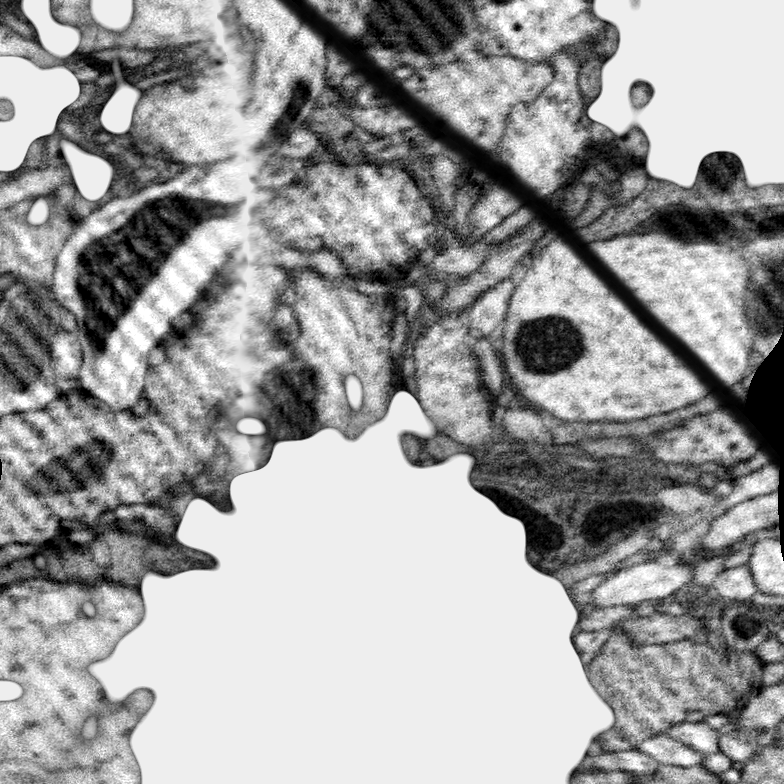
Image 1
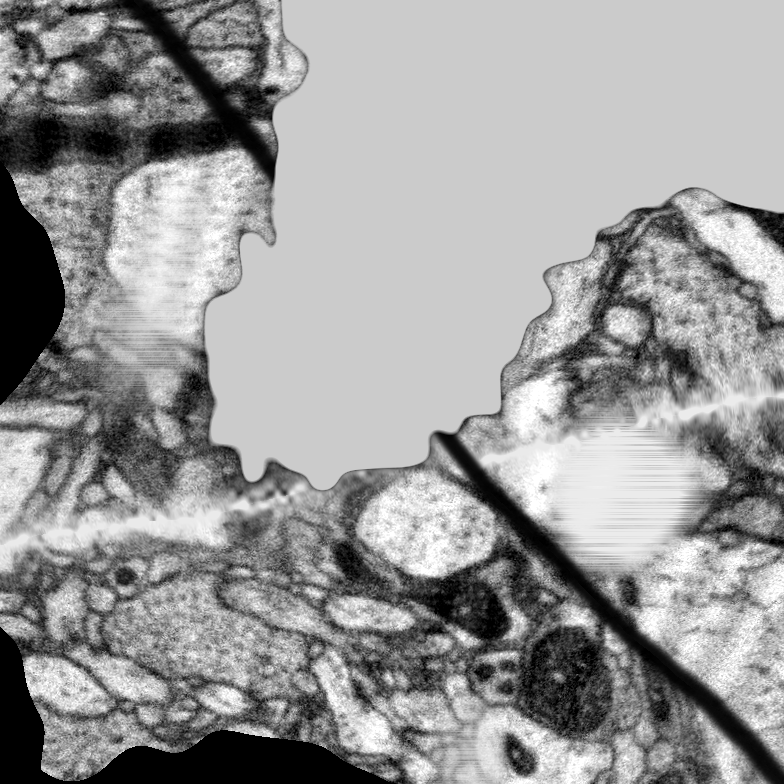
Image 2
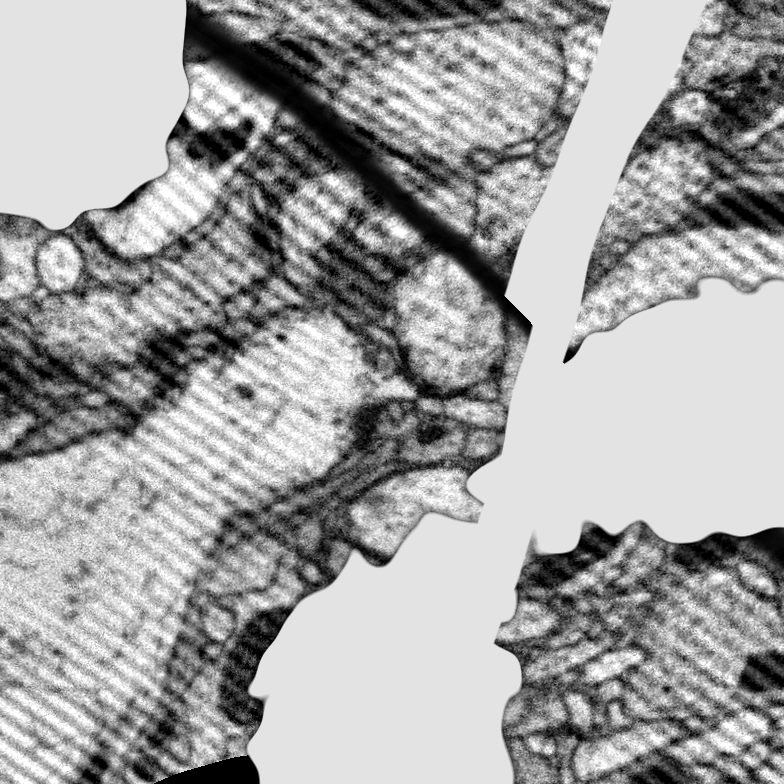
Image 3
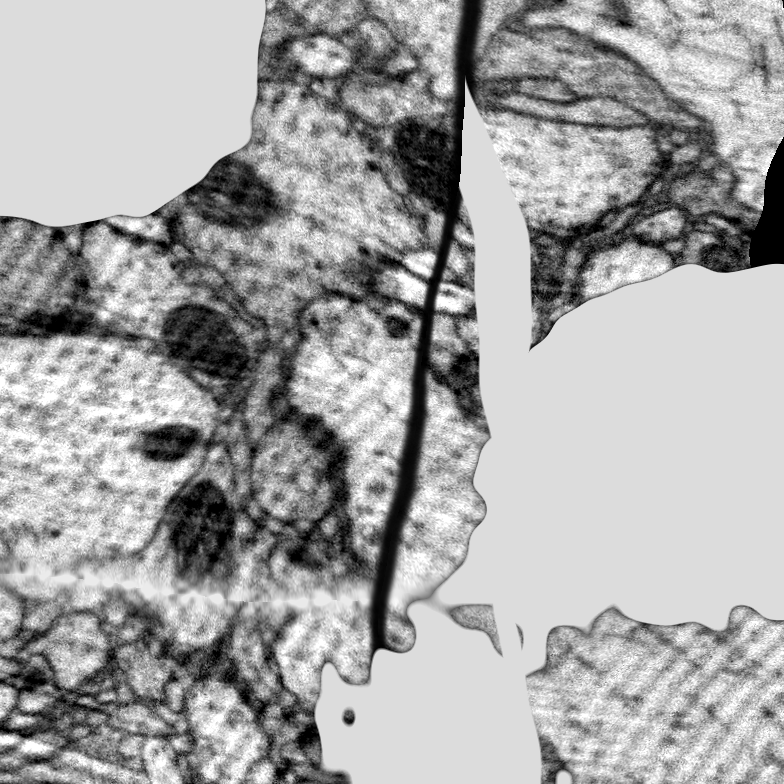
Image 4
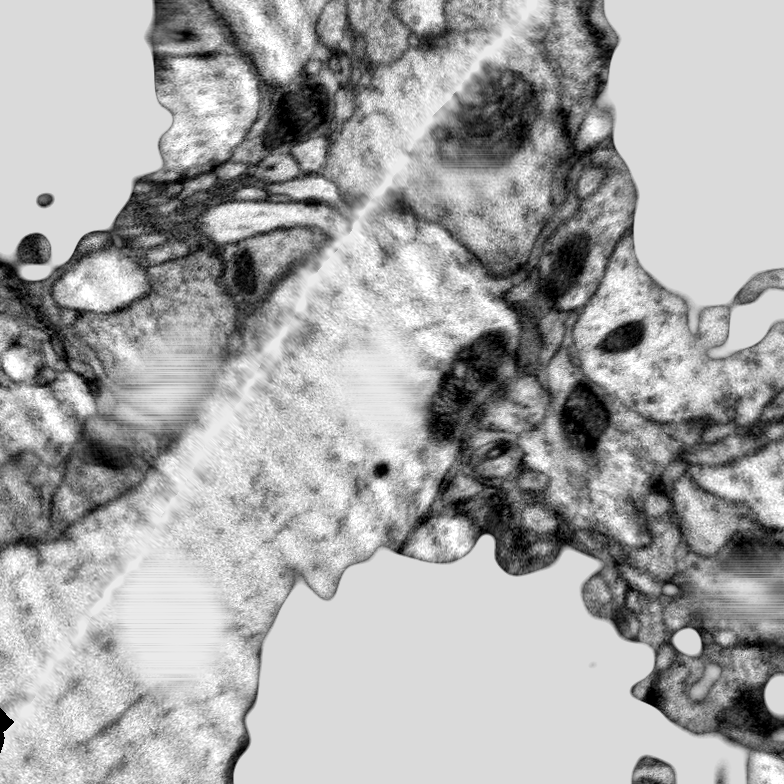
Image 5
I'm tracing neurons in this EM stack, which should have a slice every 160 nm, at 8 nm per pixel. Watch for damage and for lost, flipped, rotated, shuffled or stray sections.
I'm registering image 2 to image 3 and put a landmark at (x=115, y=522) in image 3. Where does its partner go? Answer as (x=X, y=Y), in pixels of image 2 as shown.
(x=702, y=589)

